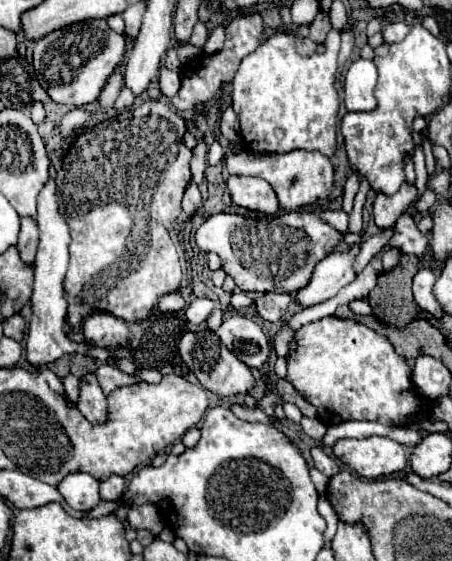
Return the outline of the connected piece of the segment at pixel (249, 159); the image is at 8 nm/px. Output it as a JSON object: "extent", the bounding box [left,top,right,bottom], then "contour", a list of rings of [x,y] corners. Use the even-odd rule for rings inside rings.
{"extent":[225,149,335,211],"contour":[[[241,149],[239,153],[229,155],[225,159],[225,165],[231,175],[255,175],[269,181],[279,199],[279,205],[285,211],[295,211],[305,205],[315,205],[317,201],[325,199],[333,189],[333,175],[335,175],[333,163],[329,157],[321,153],[295,149],[281,155],[281,153],[253,153]]]}

